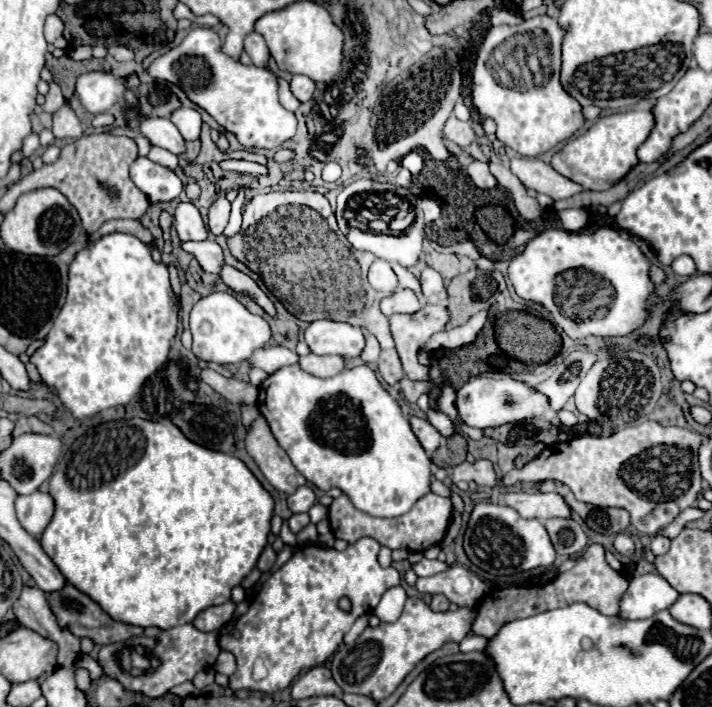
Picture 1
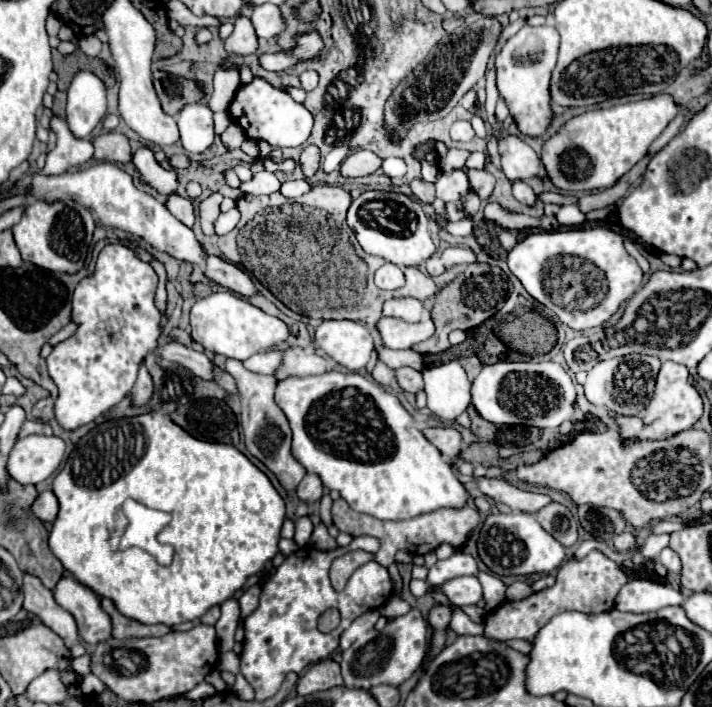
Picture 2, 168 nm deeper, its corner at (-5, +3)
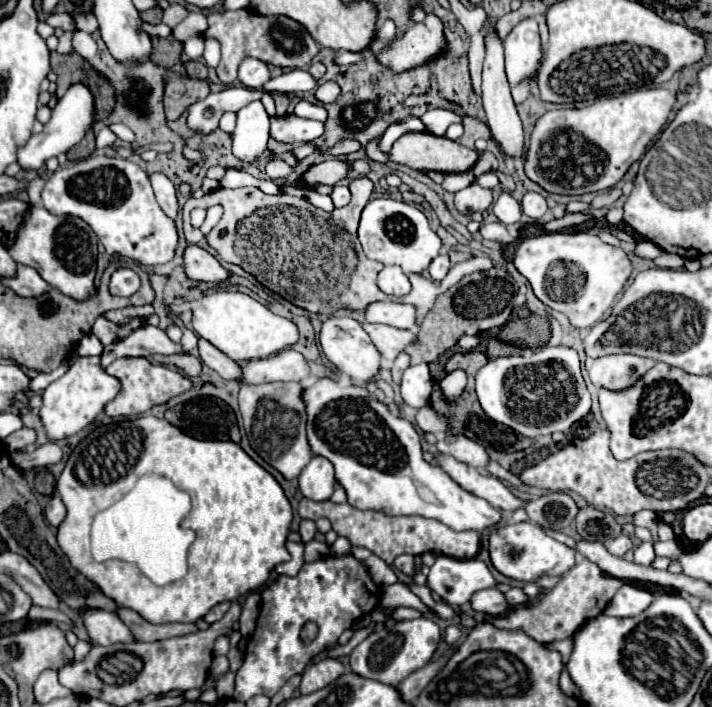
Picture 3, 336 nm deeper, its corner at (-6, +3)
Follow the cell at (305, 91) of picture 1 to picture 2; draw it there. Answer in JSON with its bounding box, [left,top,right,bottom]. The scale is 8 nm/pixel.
[301,70,319,92]

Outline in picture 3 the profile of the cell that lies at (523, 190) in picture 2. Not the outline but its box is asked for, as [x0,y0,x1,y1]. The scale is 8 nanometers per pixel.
[522,192,548,218]

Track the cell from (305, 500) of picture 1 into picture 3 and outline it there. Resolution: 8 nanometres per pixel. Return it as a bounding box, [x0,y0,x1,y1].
[298,456,336,502]

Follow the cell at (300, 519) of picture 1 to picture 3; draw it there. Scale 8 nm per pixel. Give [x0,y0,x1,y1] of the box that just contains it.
[300,520,316,542]

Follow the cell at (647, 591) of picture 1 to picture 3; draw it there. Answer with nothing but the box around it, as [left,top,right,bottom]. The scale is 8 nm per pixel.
[604,582,654,618]

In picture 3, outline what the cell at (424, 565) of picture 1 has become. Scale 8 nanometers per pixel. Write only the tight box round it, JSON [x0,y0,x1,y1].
[426,556,496,606]

